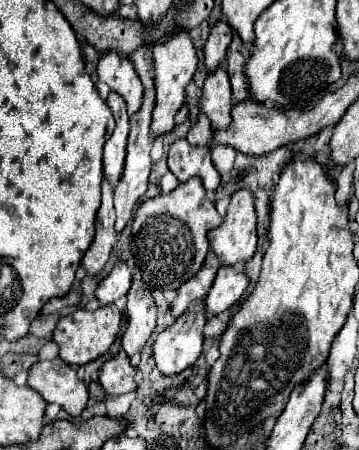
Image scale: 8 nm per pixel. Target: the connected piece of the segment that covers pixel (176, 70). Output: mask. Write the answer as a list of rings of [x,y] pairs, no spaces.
[[[174,29],[166,33],[166,41],[160,41],[152,47],[154,51],[154,81],[156,81],[156,107],[152,113],[152,133],[160,135],[174,127],[174,115],[184,105],[186,85],[192,81],[198,67],[196,47],[186,29]]]

